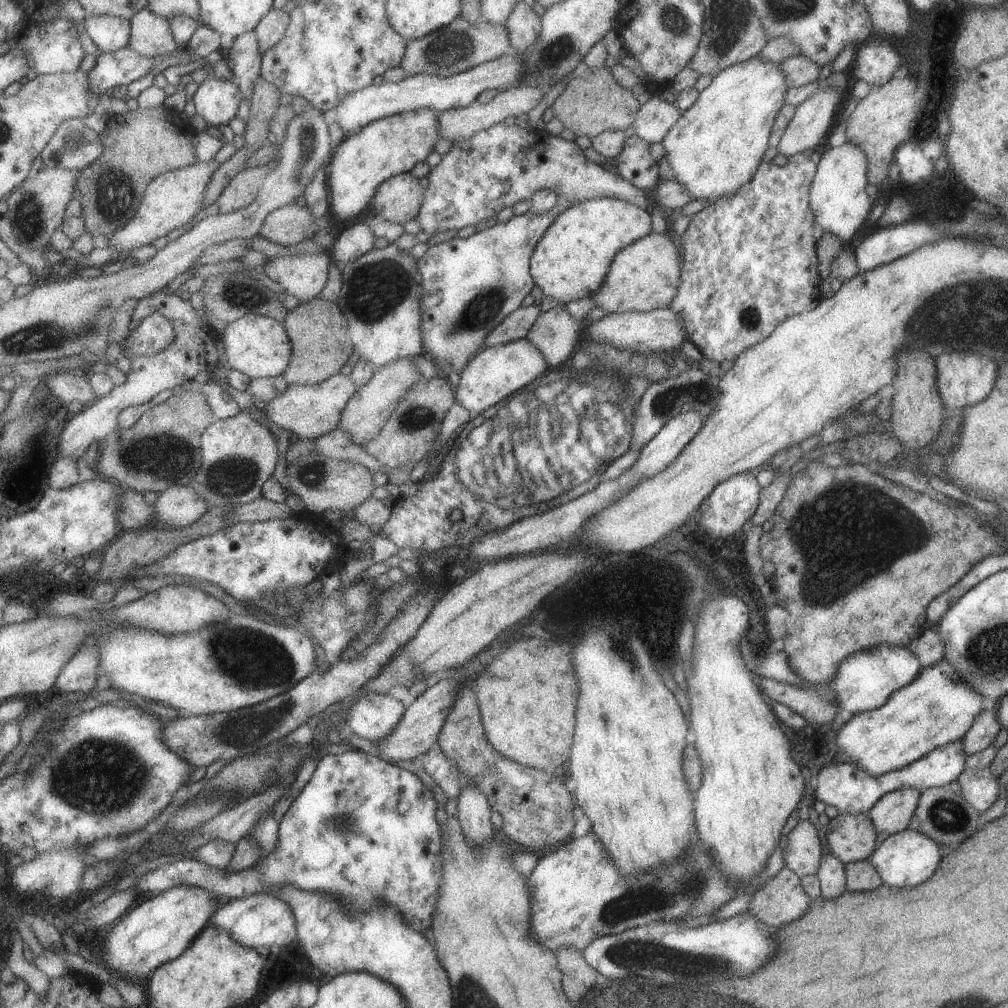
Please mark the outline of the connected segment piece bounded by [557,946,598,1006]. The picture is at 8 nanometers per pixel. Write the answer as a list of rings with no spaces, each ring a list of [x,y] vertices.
[[[561,946],[558,957],[565,974],[565,992],[575,1006],[581,1004],[583,996],[596,985],[597,972],[587,965],[583,952],[577,948]]]

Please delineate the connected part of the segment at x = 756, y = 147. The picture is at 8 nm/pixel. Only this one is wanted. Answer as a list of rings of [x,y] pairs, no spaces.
[[[751,56],[745,62],[733,64],[721,70],[713,77],[711,84],[698,93],[697,99],[690,108],[681,112],[677,120],[661,142],[665,150],[665,159],[671,168],[675,182],[679,182],[685,192],[691,194],[691,200],[719,200],[719,196],[731,196],[739,192],[739,188],[749,182],[755,170],[761,164],[761,157],[768,148],[768,140],[777,112],[784,106],[787,88],[785,76],[779,70],[779,63],[761,60],[759,56]]]

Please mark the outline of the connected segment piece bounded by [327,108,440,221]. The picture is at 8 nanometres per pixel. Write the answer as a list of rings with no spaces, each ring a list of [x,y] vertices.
[[[429,108],[419,110],[419,112],[405,112],[389,116],[369,124],[355,136],[347,135],[345,140],[335,149],[330,160],[329,182],[327,184],[329,184],[329,206],[332,216],[339,221],[357,218],[361,212],[368,210],[367,206],[373,202],[381,184],[392,177],[412,173],[417,164],[425,163],[425,160],[431,156],[431,152],[435,150],[435,144],[439,139],[438,112],[429,110]]]

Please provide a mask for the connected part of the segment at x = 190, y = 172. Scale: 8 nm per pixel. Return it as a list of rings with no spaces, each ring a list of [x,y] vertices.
[[[217,160],[199,161],[199,164],[193,164],[189,168],[173,170],[151,180],[137,214],[123,228],[119,228],[115,234],[106,237],[107,245],[119,250],[119,252],[128,253],[134,248],[150,245],[157,238],[167,236],[169,232],[173,232],[179,226],[189,224],[204,209],[207,186],[221,166],[222,164],[219,164]]]

